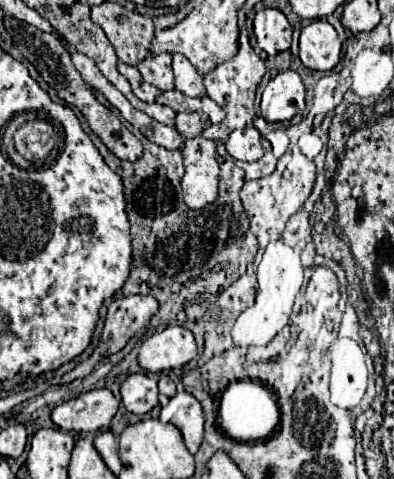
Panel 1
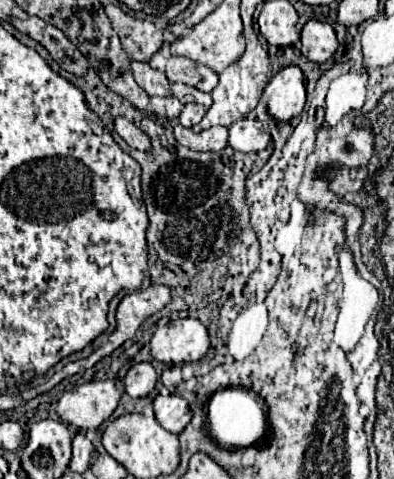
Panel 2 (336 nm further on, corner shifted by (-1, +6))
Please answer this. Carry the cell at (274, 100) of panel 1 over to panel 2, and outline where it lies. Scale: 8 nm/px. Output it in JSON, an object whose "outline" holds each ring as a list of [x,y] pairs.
{"outline":[[[297,65],[281,69],[265,87],[261,101],[267,103],[271,117],[279,121],[289,121],[299,115],[306,104],[305,77]]]}

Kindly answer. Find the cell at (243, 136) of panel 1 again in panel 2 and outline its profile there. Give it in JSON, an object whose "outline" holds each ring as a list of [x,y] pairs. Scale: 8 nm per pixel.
{"outline":[[[245,117],[229,127],[229,145],[241,153],[263,151],[271,141],[269,129],[255,117]]]}

